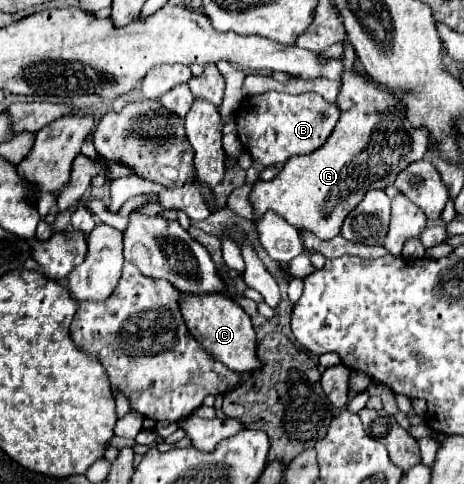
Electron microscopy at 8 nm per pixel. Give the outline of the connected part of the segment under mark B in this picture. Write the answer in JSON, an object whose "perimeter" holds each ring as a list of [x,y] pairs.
{"perimeter":[[[262,93],[256,97],[244,99],[236,123],[238,137],[246,151],[264,167],[286,163],[294,155],[308,155],[324,145],[332,133],[340,109],[336,105],[326,105],[326,101],[316,93],[288,95],[288,93]]]}

